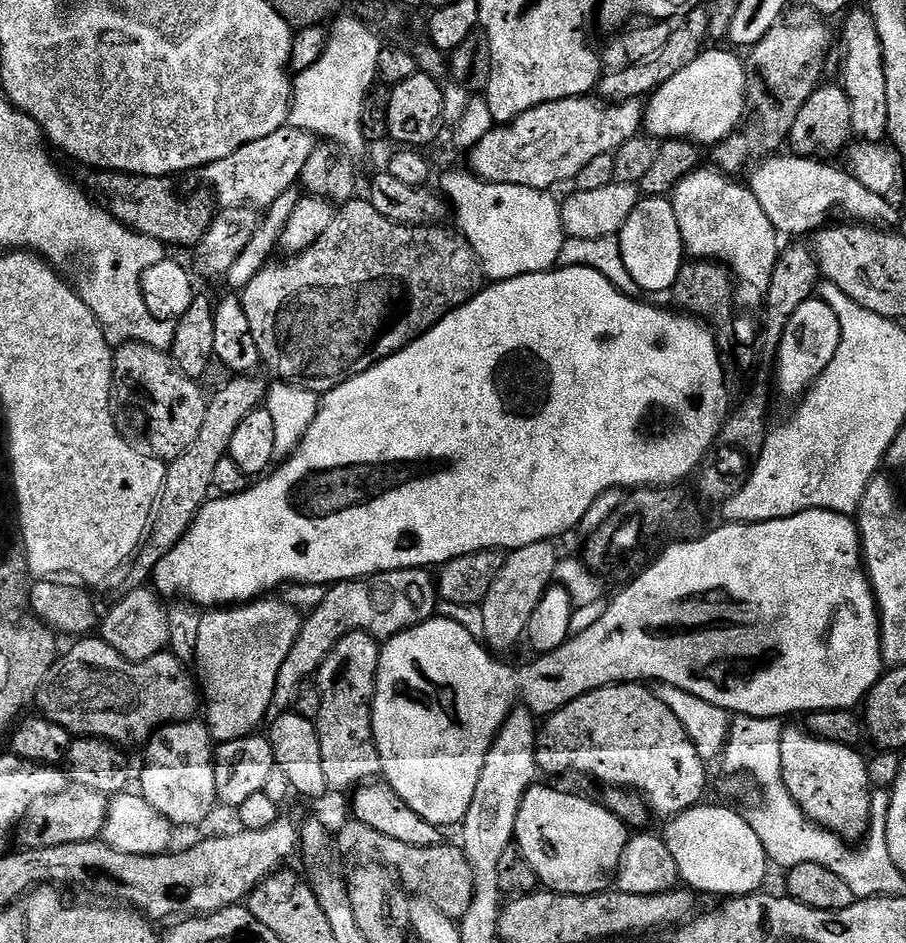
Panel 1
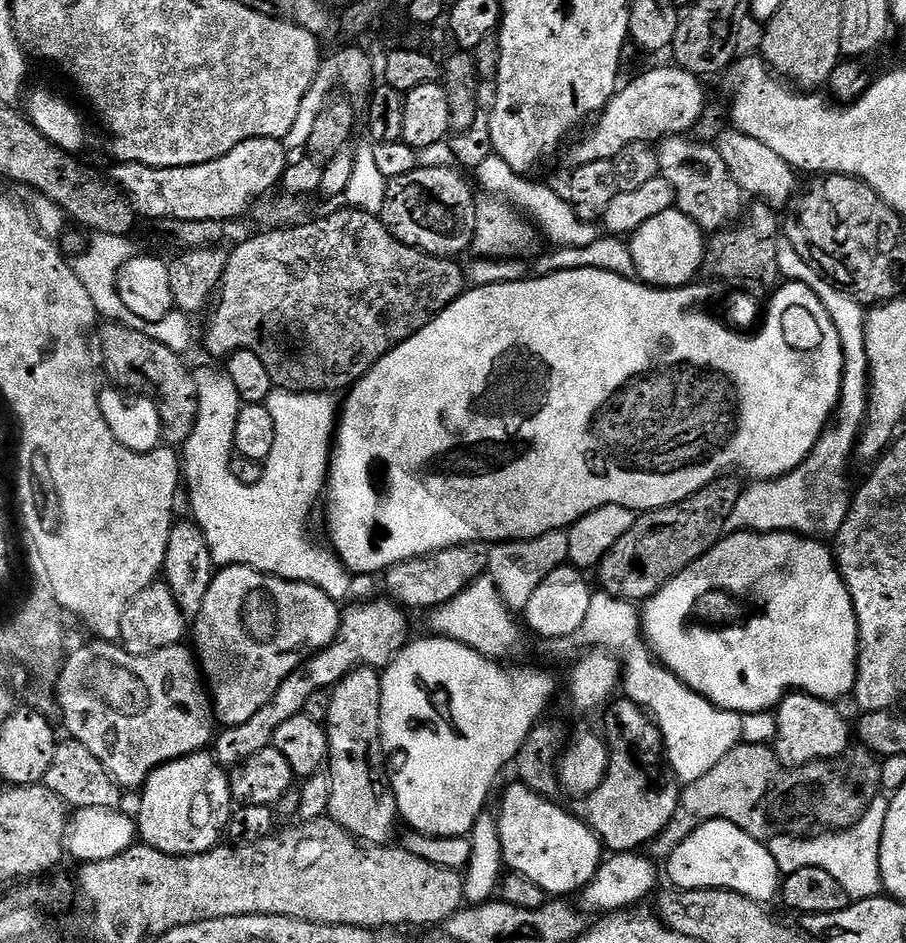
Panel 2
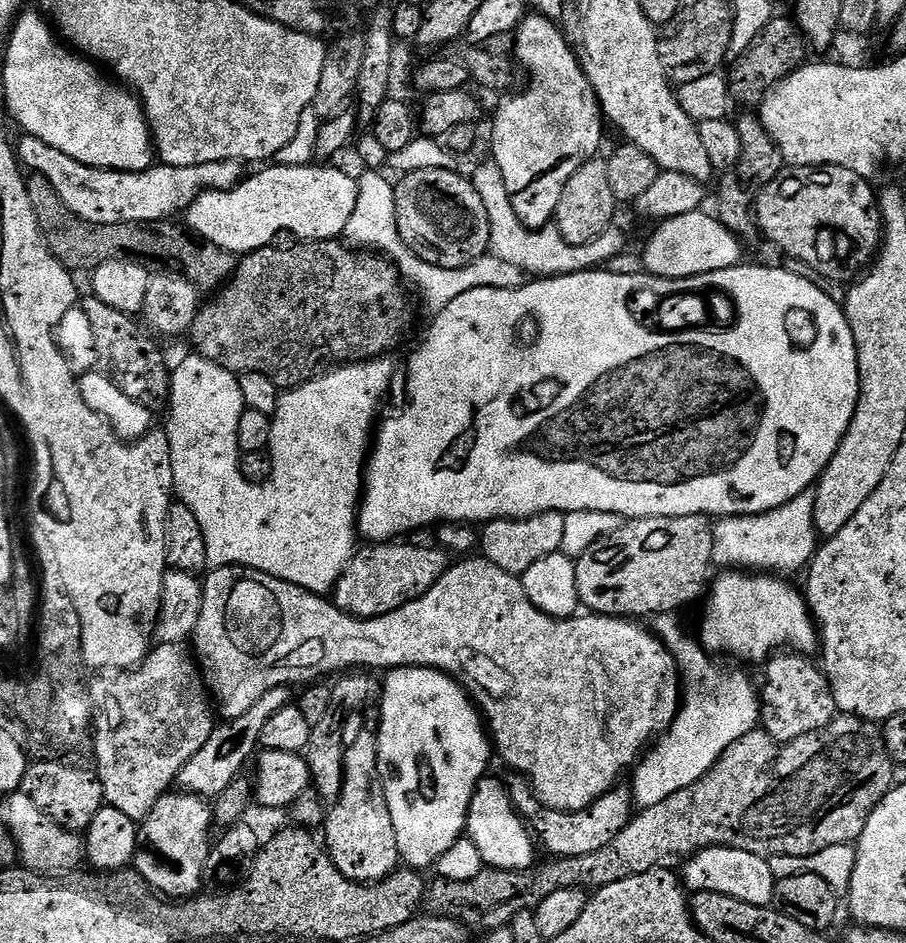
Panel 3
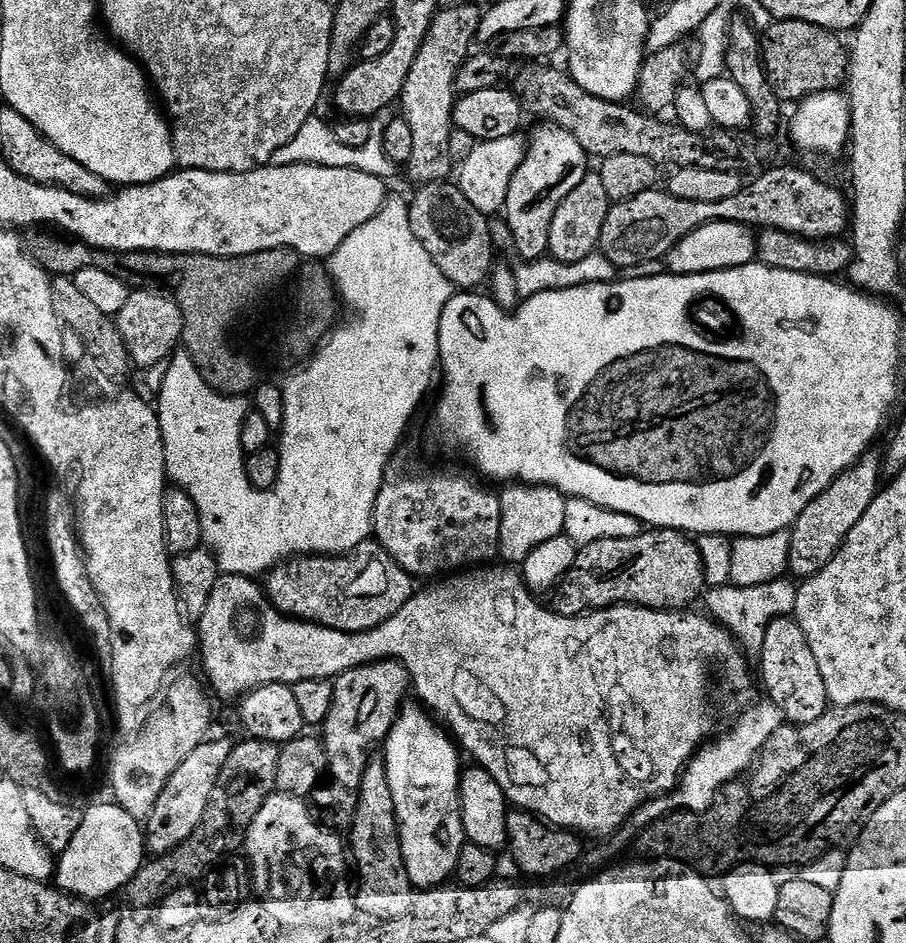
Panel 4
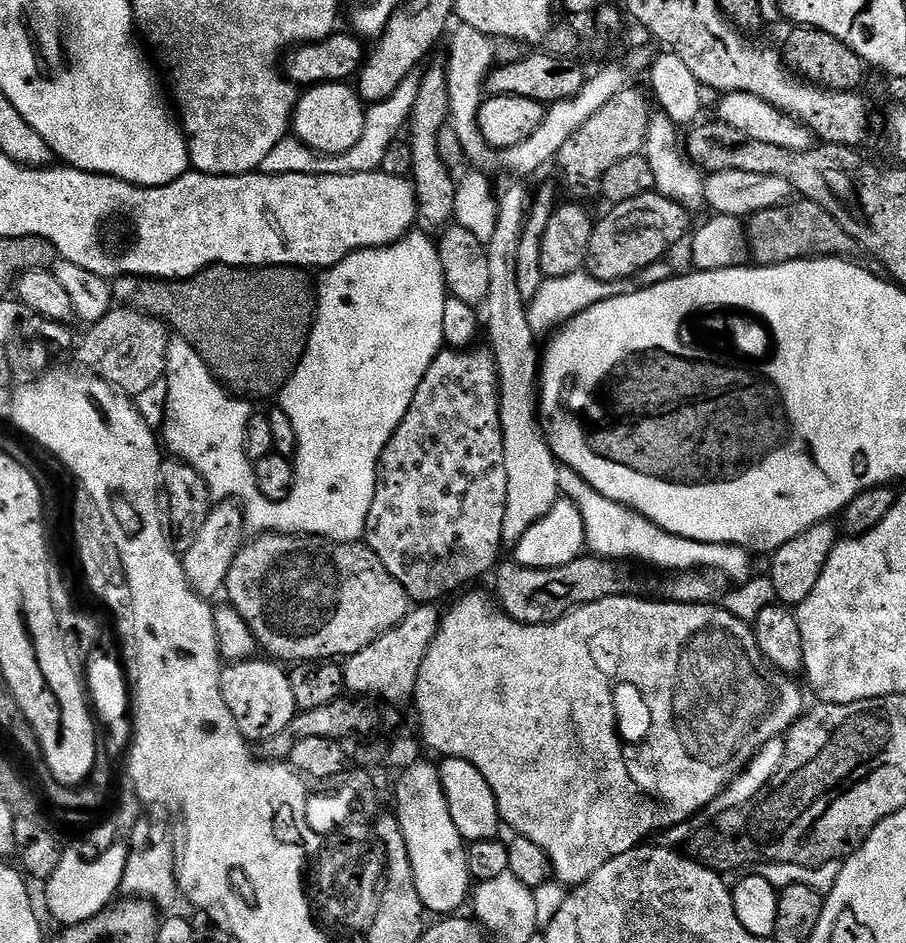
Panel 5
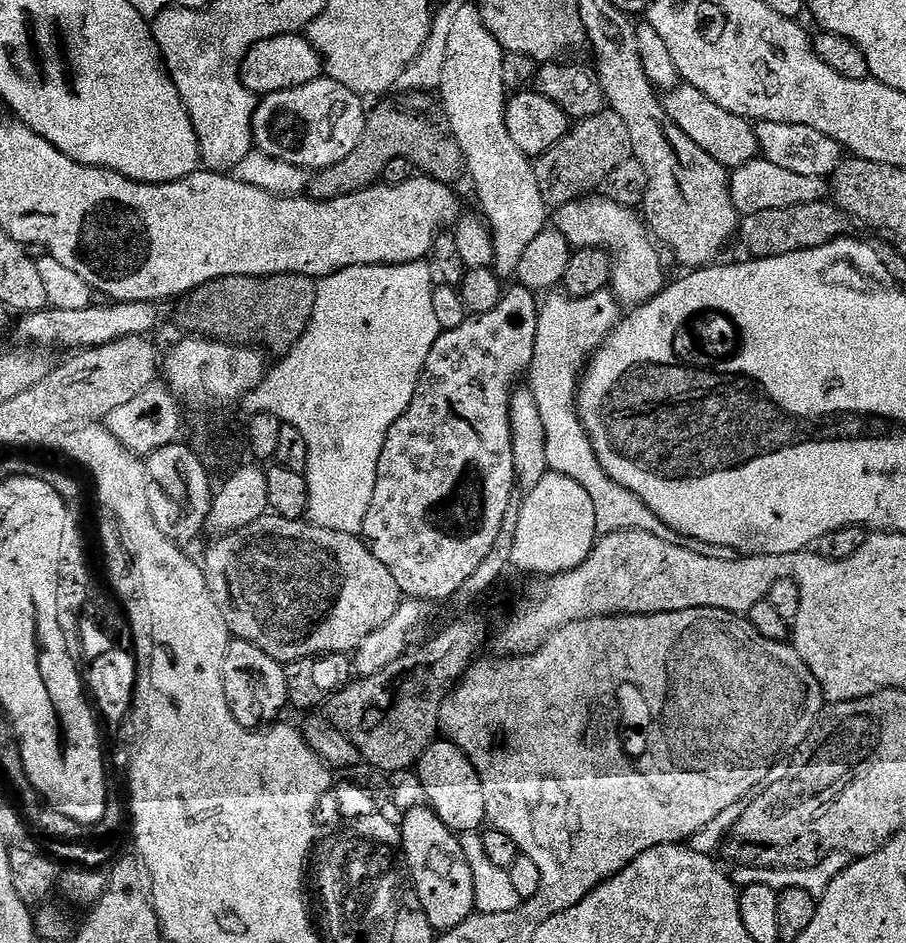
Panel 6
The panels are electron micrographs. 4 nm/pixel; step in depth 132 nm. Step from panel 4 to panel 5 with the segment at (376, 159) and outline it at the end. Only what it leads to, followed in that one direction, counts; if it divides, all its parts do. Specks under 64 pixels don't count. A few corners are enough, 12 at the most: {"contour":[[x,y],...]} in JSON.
{"contour":[[412,73],[371,105],[358,143],[322,156],[289,134],[262,158],[278,174],[375,172],[394,138],[392,114],[411,115]]}

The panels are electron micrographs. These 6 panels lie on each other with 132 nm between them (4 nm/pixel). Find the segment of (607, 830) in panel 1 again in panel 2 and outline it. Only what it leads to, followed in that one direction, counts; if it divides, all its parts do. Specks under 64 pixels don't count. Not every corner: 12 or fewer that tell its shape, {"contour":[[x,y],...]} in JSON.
{"contour":[[523,782],[496,816],[505,865],[549,897],[580,893],[600,839]]}

